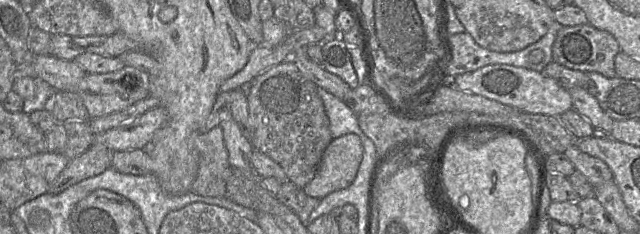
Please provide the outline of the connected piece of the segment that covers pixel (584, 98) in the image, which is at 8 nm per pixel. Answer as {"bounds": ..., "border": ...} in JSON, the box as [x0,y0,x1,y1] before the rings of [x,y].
{"bounds":[568,87,615,133],"border":[[[583,87],[568,90],[572,97],[573,109],[585,117],[594,128],[611,133],[615,120],[602,109],[597,99]]]}

